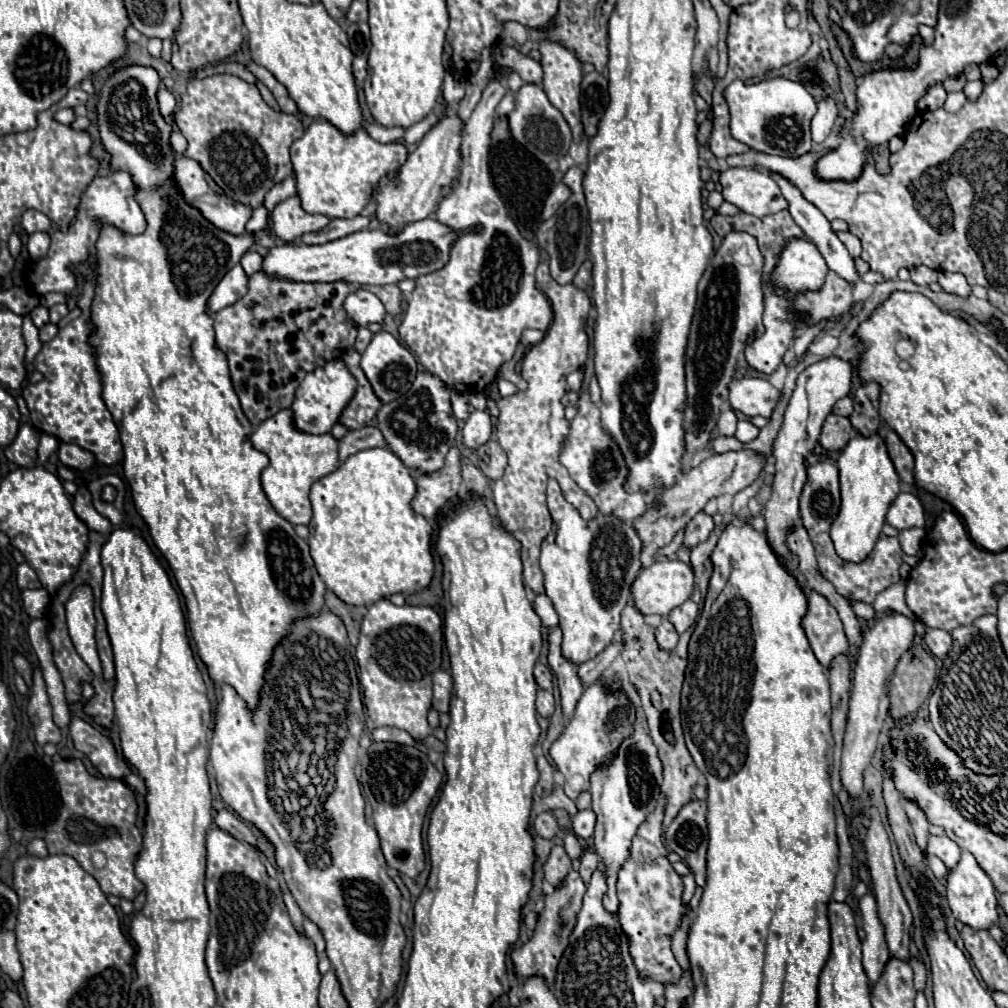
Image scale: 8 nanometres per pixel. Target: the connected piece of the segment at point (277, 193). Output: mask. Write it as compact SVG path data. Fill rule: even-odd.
M292 176L286 178L286 180L280 182L280 184L274 184L274 188L268 192L268 196L266 196L266 200L264 200L264 206L266 206L266 210L268 210L268 228L270 228L270 230L272 230L270 212L274 210L276 204L284 202L286 198L290 198L290 196L294 196L294 194L296 194L296 182L294 182Z

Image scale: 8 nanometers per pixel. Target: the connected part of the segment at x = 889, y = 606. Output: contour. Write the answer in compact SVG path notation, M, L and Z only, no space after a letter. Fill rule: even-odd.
M900 578L896 584L892 584L890 588L886 588L884 592L880 592L874 600L874 610L876 612L900 612L904 616L912 616L915 623L915 630L918 634L924 634L924 626L919 622L914 614L908 610L906 602L904 602L904 590L906 590L906 578Z

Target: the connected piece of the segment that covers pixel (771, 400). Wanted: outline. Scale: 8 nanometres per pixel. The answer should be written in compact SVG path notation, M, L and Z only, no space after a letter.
M740 378L732 380L728 386L728 404L748 418L750 416L768 418L778 398L780 390L776 390L766 378Z

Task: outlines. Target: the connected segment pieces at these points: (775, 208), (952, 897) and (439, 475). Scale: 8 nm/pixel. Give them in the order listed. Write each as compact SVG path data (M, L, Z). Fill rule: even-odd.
M728 168L720 172L722 196L742 212L752 216L768 216L788 208L778 184L764 172L754 168Z
M962 850L960 862L948 874L946 900L948 900L948 906L950 906L950 910L954 914L954 918L960 920L966 926L972 926L974 930L990 928L994 922L998 922L998 910L996 910L998 908L998 902L996 902L996 894L994 894L992 880L978 866L976 858L970 852L966 852L966 850Z
M452 446L442 470L428 474L428 476L420 476L416 480L418 492L412 500L414 512L422 514L424 518L434 518L438 514L438 510L452 496L458 494L460 480L462 480L460 478L460 452L456 446Z

